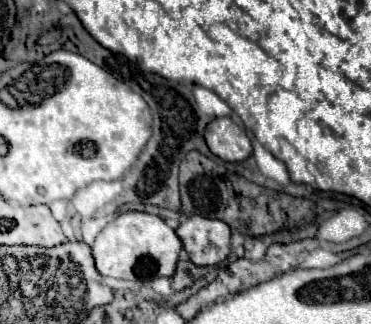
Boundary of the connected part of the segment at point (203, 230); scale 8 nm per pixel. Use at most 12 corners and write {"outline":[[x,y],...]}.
{"outline":[[190,216],[176,234],[196,266],[232,250],[230,226]]}

